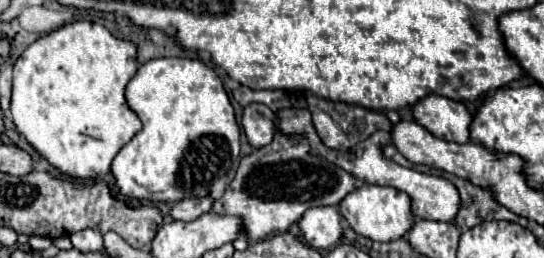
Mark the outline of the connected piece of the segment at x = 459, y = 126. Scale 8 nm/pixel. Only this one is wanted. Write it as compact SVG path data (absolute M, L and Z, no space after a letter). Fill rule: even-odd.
M429 95L413 107L413 115L417 123L439 139L453 143L467 143L471 139L469 125L473 121L473 113L461 101Z

